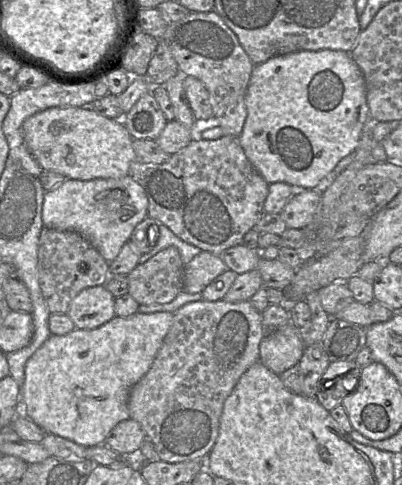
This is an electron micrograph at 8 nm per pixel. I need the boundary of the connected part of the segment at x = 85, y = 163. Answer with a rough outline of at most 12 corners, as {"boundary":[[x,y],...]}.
{"boundary":[[51,107],[22,134],[44,171],[130,175],[133,138],[92,107]]}

